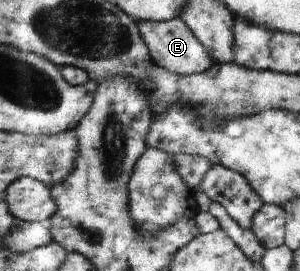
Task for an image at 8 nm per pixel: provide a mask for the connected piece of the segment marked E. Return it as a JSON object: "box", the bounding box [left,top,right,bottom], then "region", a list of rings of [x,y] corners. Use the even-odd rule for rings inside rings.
{"box":[140,17,216,75],"region":[[[182,17],[165,22],[143,21],[140,22],[140,29],[150,48],[153,61],[161,68],[167,68],[169,72],[196,75],[211,70],[216,63],[212,53],[205,48],[200,37],[193,32],[193,28],[189,28],[189,24]]]}

